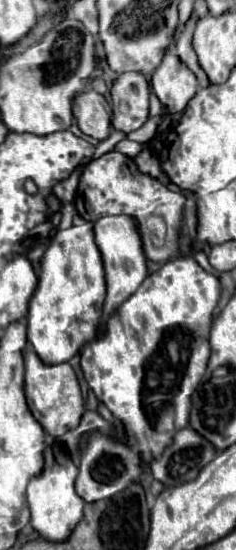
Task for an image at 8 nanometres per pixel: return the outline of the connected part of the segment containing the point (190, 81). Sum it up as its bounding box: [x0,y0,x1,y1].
[153,51,197,113]

